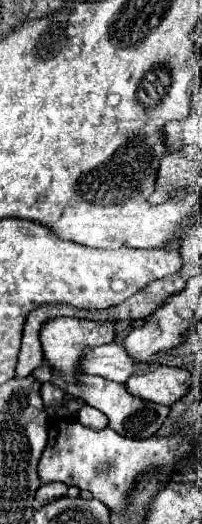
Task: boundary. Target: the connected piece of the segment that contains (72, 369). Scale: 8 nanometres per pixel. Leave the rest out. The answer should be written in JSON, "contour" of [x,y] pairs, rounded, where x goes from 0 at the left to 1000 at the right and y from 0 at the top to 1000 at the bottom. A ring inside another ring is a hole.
{"contour":[[[282,605],[243,613],[203,628],[203,658],[223,674],[223,689],[312,716],[342,731],[371,731],[411,712],[391,708],[391,685],[411,681],[421,666],[480,662],[550,655],[569,647],[569,628],[559,616],[470,616],[470,613],[401,613],[401,609],[351,609],[351,605]]]}

